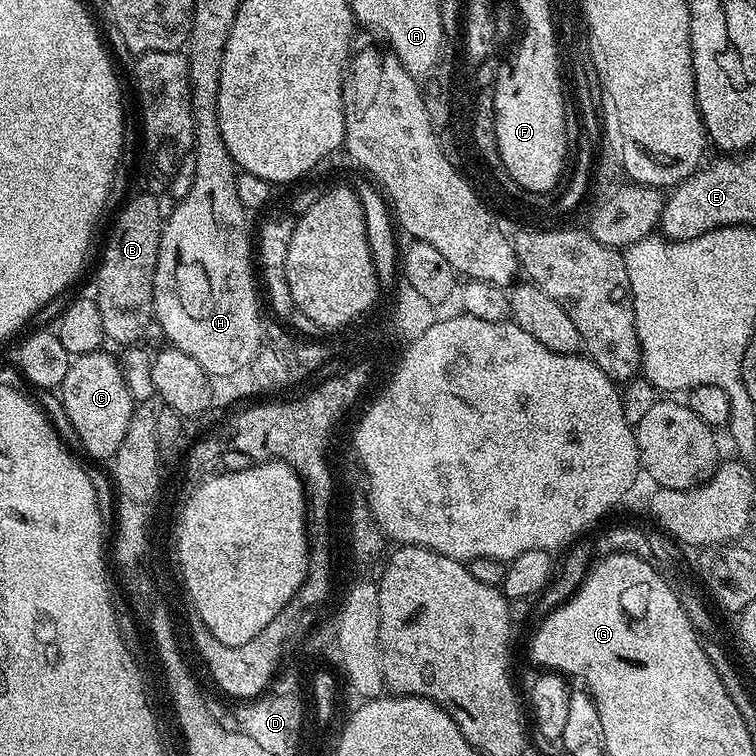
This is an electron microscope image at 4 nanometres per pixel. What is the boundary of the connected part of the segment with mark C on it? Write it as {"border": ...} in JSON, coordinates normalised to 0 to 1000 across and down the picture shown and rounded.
{"border":[[[142,463],[99,472],[93,489],[87,489],[87,500],[82,500],[77,522],[87,542],[87,553],[93,553],[93,563],[98,563],[98,574],[103,574],[104,591],[112,593],[127,608],[147,610],[148,604],[153,602],[156,590],[161,590],[161,579],[167,575],[167,563],[172,563],[177,538],[175,521],[168,513],[167,500],[163,497],[157,475],[152,470],[147,471]]]}

